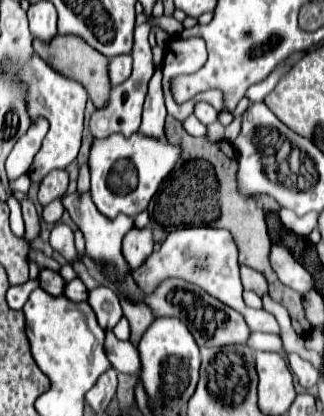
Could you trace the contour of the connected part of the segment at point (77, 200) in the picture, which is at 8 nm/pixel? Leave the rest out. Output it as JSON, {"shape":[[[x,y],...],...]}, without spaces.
{"shape":[[[78,192],[68,194],[68,196],[62,198],[62,204],[68,210],[70,218],[74,220],[74,224],[82,230],[82,234],[86,238],[86,254],[90,254],[92,258],[96,258],[96,260],[100,260],[104,264],[114,264],[118,272],[130,272],[128,264],[126,264],[126,260],[122,256],[122,238],[132,228],[132,218],[122,216],[122,214],[118,218],[114,218],[114,220],[104,218],[98,212],[98,208],[94,206],[94,202],[90,198],[90,192],[86,192],[86,194],[78,194]]]}

